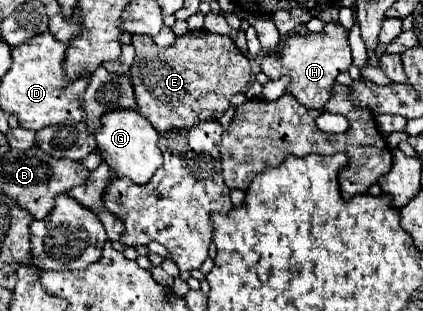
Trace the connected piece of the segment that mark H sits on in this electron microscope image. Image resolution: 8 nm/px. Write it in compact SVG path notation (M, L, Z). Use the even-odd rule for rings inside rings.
M327 24L323 32L319 34L293 34L289 36L283 46L269 54L263 56L261 60L261 70L267 74L269 80L277 80L281 76L289 76L291 82L285 88L285 94L291 94L309 110L321 110L325 102L331 96L331 86L335 84L337 72L347 72L351 66L351 48L347 40L347 30L341 24ZM305 46L311 46L305 52Z

